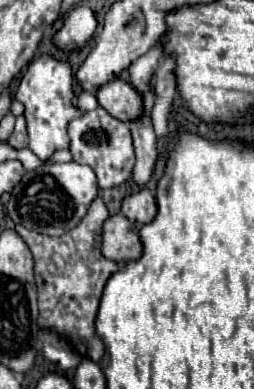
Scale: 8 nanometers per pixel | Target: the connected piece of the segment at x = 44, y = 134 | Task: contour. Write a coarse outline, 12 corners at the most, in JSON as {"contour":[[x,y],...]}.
{"contour":[[42,55],[28,65],[16,99],[28,147],[40,161],[70,147],[70,65]]}

